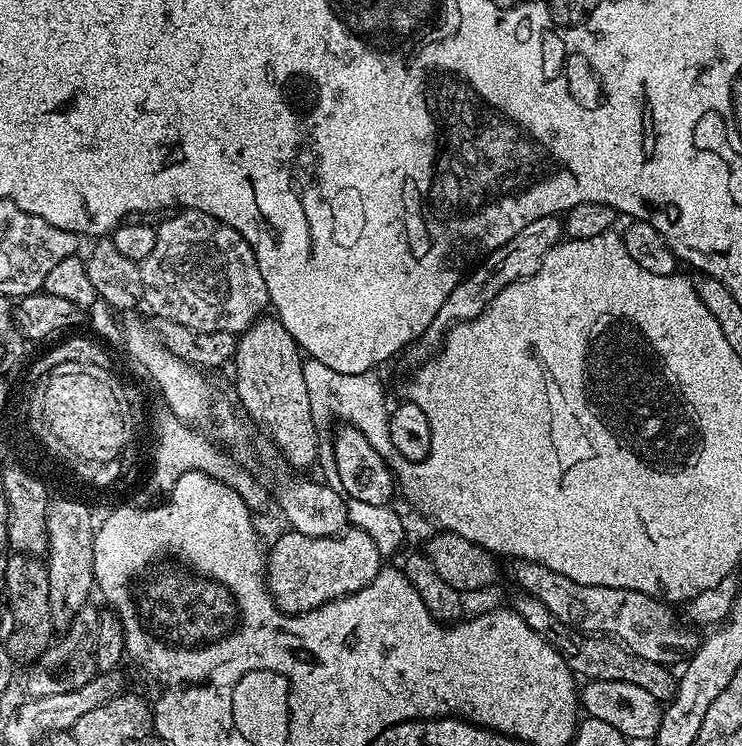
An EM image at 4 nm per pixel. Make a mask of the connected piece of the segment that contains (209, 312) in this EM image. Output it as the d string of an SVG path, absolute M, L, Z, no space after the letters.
M193 208L180 210L172 215L176 214L177 216L172 216L169 220L164 220L161 224L158 224L156 237L154 238L154 250L150 250L150 258L139 261L142 290L144 291L143 303L145 305L148 304L149 310L154 314L153 317L169 320L170 322L178 322L178 326L190 326L194 330L202 330L203 332L230 332L239 334L246 331L257 318L265 315L266 309L270 304L266 282L262 278L262 270L258 266L254 250L246 242L246 238L242 238L242 234L238 234L238 230L226 226L226 222L222 222L210 214L199 212Z

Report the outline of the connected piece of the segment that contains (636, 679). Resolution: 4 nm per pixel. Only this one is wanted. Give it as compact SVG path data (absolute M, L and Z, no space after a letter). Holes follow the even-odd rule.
M520 594L514 603L514 611L538 634L542 634L559 650L568 664L568 668L577 677L589 680L613 680L614 682L631 682L634 686L642 686L649 694L661 702L672 700L674 693L674 676L668 672L665 665L658 662L650 662L650 658L642 658L634 654L629 648L625 648L619 640L610 636L597 636L577 632L575 628L566 626L538 602L538 598L527 594ZM584 676L584 677L583 677Z

